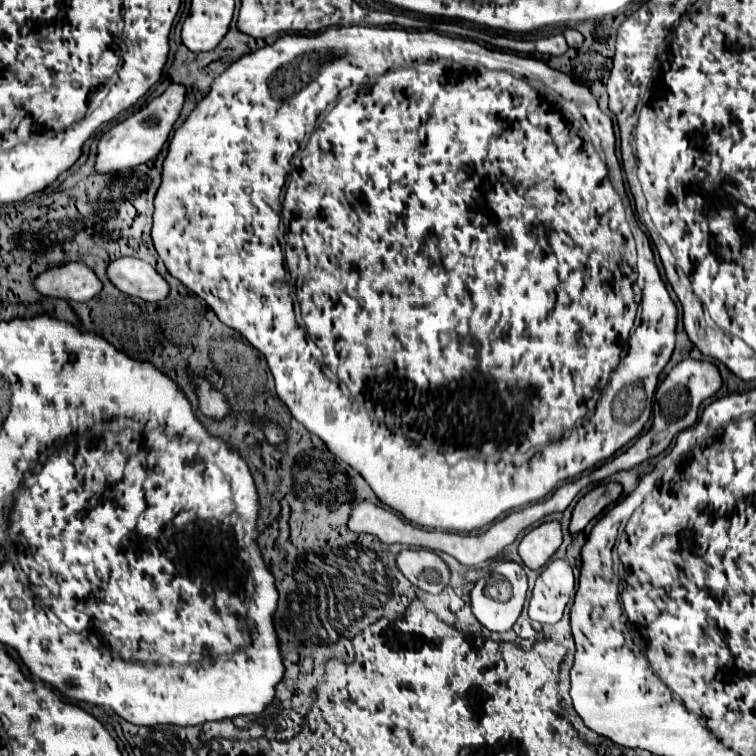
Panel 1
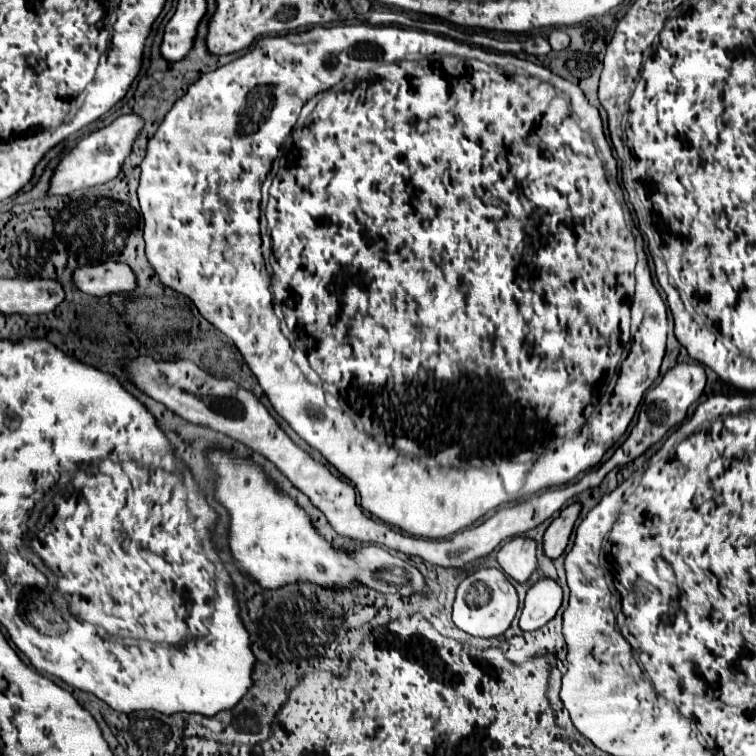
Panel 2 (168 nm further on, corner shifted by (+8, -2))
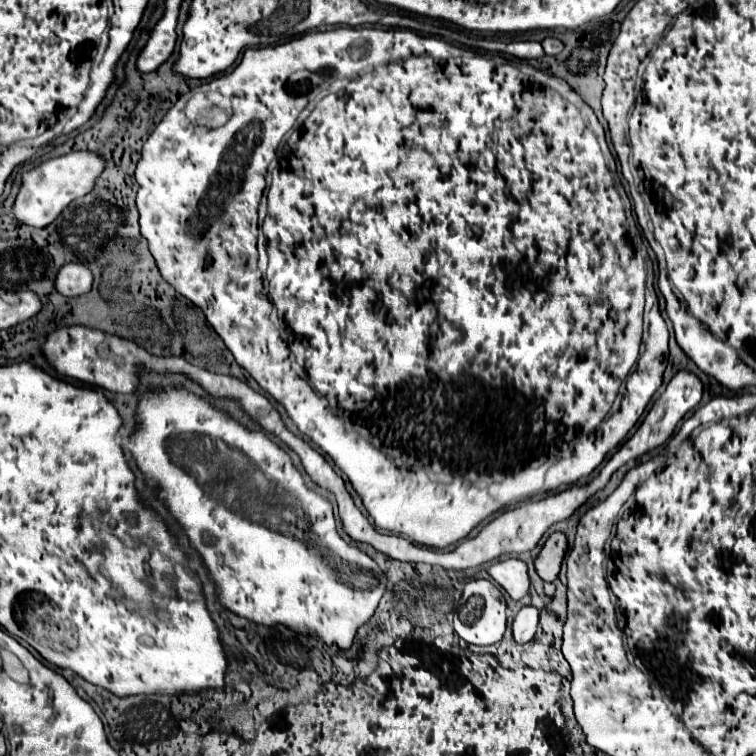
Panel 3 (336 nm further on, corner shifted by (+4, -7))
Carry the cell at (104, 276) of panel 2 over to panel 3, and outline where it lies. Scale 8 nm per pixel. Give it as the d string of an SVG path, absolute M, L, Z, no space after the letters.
M68 263L56 273L56 291L64 297L78 297L92 287L92 273L80 263Z

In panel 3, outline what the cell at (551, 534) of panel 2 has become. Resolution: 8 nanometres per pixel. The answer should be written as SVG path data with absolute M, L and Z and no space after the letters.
M552 533L548 537L548 541L544 543L542 551L538 553L538 557L534 561L536 573L540 575L542 581L554 583L558 579L560 565L562 565L566 549L568 549L568 543L566 543L566 537L562 533Z

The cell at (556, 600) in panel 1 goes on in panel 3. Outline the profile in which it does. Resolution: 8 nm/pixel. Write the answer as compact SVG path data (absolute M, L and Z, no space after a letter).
M532 605L520 609L520 613L514 617L512 623L512 637L516 643L528 643L534 637L538 627L538 615L540 611Z

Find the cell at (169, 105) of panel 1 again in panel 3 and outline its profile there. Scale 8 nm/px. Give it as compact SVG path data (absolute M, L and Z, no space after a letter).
M74 151L58 159L50 159L40 163L38 167L22 173L22 187L14 199L12 215L20 225L30 227L48 227L74 199L84 197L92 191L96 177L102 173L104 161L96 153Z

